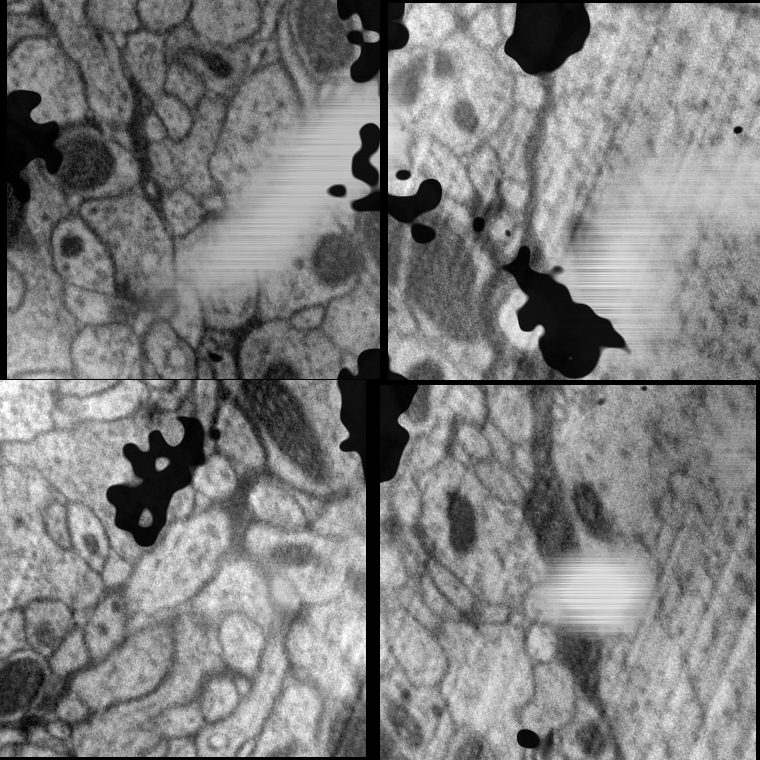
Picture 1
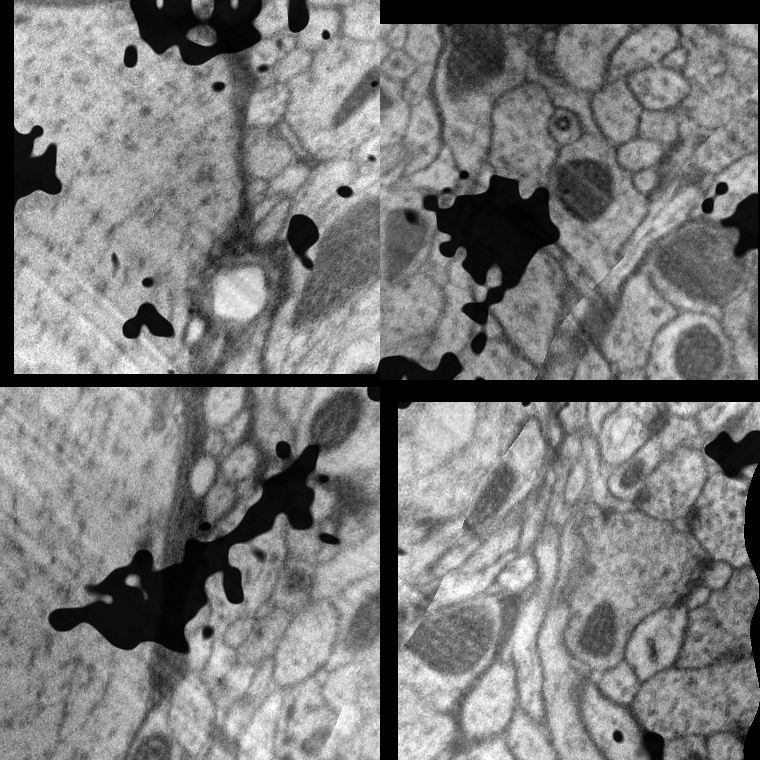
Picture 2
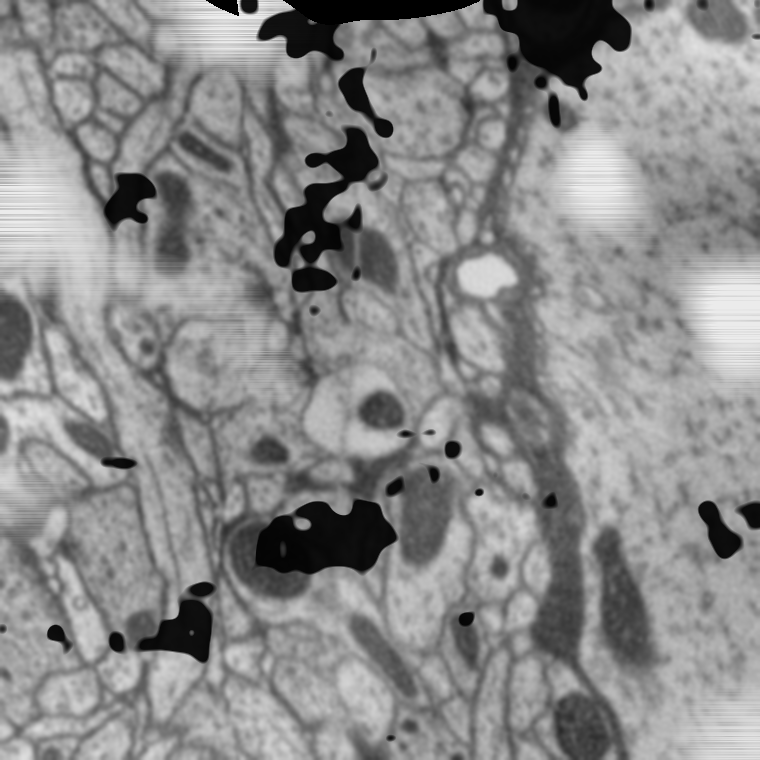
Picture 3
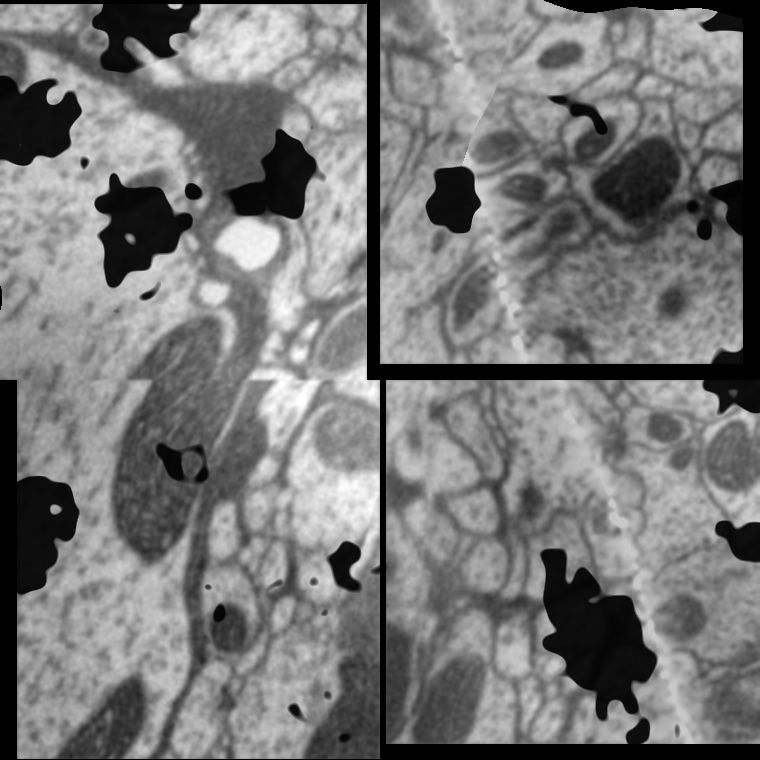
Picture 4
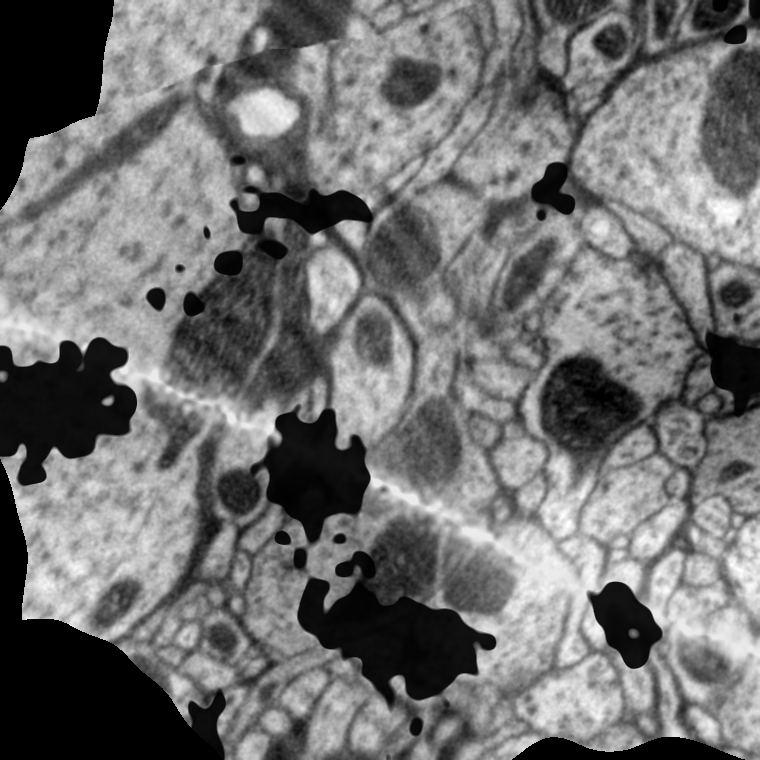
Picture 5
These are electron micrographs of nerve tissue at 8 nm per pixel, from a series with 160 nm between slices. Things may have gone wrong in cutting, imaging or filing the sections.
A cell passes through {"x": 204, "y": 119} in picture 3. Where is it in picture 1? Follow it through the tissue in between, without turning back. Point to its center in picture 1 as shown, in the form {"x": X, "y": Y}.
{"x": 259, "y": 146}

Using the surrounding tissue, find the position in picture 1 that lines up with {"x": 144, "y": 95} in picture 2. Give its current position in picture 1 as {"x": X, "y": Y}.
{"x": 670, "y": 110}

